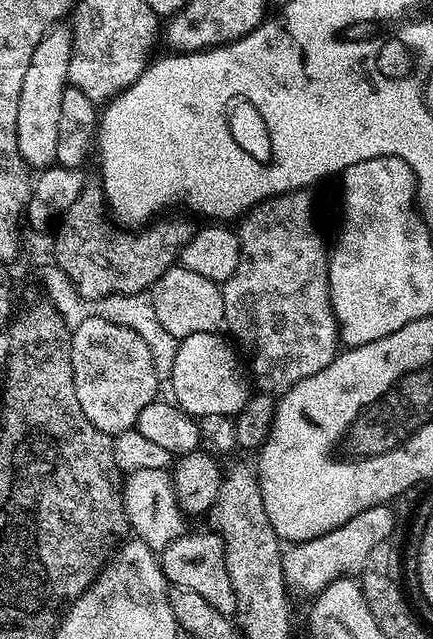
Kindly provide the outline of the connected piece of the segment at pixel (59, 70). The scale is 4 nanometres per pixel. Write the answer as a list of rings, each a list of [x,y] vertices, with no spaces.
[[[58,25],[42,37],[39,45],[35,45],[35,53],[31,53],[31,65],[27,65],[27,74],[23,76],[23,89],[19,89],[17,118],[19,153],[31,169],[44,169],[56,164],[55,144],[59,134],[59,112],[69,78],[72,52],[72,30],[68,26]]]

